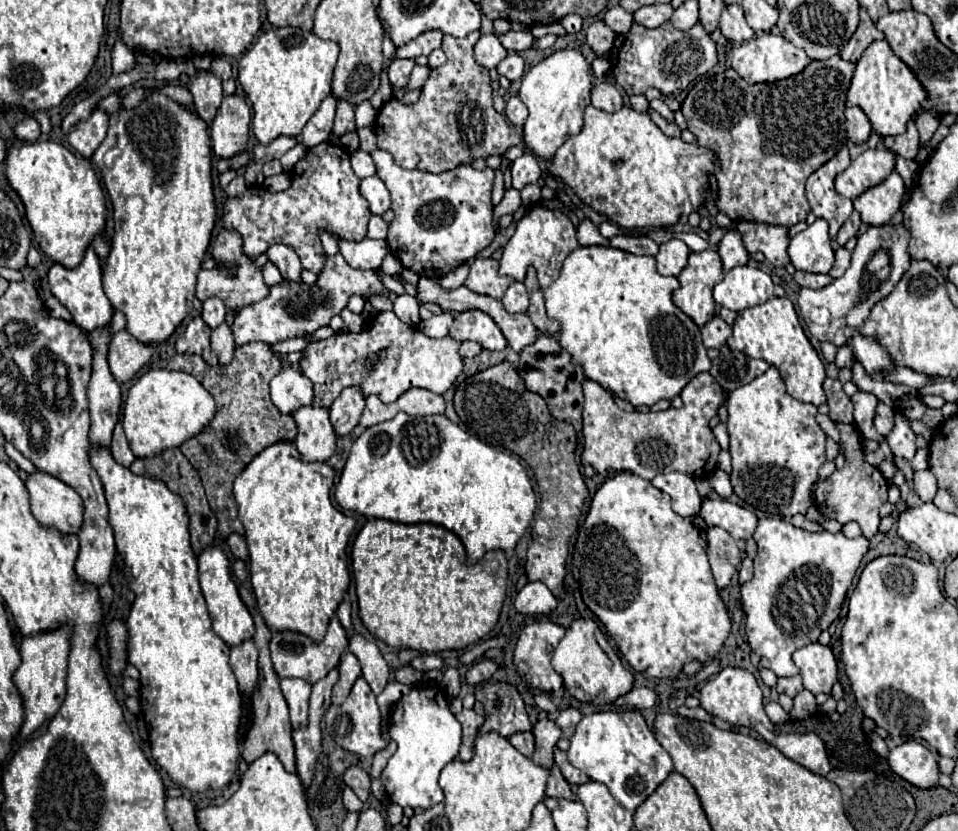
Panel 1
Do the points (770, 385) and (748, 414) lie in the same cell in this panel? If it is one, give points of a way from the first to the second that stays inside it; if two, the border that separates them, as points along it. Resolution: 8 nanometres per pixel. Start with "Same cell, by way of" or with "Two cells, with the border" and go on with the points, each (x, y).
Same cell, by way of (757, 414)

